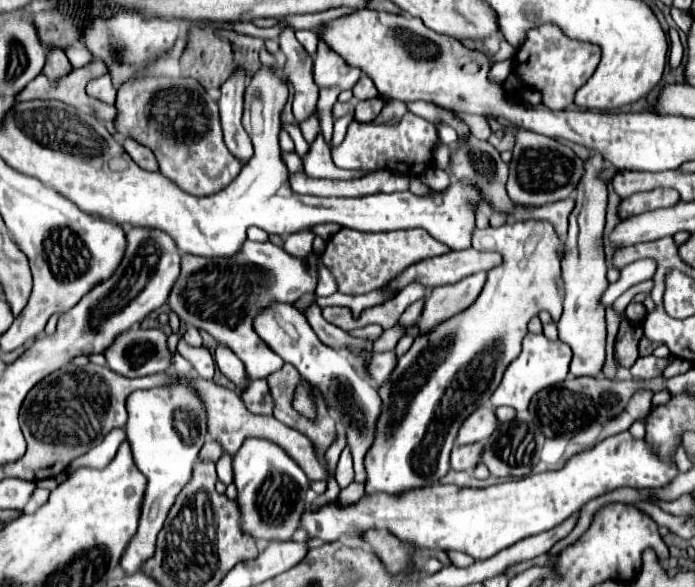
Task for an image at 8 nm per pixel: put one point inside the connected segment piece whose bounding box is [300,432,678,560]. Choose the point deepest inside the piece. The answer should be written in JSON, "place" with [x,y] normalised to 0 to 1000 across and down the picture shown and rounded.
{"place":[694,889]}

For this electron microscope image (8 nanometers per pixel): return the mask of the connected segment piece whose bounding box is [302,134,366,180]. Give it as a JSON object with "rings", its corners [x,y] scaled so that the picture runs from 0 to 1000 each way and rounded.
{"rings":[[[460,228],[452,242],[446,259],[435,269],[437,276],[437,293],[446,303],[489,303],[489,307],[504,307],[504,303],[518,303],[527,300],[527,293],[506,293],[506,290],[489,290],[481,283],[475,269],[475,252],[466,242],[466,232]]]}

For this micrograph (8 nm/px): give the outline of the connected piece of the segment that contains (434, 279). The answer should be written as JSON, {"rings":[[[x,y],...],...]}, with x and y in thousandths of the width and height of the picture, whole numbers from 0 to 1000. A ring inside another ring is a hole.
{"rings":[[[682,422],[650,426],[645,433],[622,436],[616,443],[604,443],[587,453],[581,463],[576,463],[576,470],[564,474],[550,494],[576,497],[593,477],[604,477],[607,484],[616,484],[616,491],[636,487],[636,484],[653,484],[691,460],[705,460],[717,453],[719,446],[722,443],[714,429],[688,429]]]}

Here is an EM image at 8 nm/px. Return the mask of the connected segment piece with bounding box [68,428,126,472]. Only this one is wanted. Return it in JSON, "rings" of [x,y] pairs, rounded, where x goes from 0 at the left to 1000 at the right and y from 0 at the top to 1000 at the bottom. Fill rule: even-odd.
{"rings":[[[164,729],[141,760],[135,760],[129,770],[124,770],[121,777],[109,780],[104,790],[101,790],[101,804],[109,801],[112,794],[129,794],[129,797],[150,797],[164,777],[167,777],[167,767],[173,760],[173,753],[181,746],[181,736],[176,729]]]}

